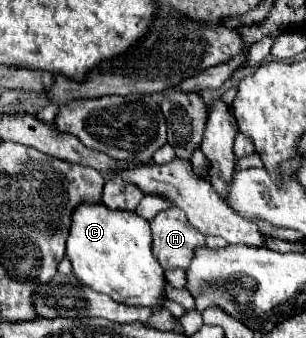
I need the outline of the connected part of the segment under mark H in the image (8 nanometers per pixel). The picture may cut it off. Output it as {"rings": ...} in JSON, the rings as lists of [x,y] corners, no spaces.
{"rings":[[[168,208],[150,220],[152,252],[164,270],[188,270],[196,248],[206,246],[206,238],[188,222],[186,214]]]}

